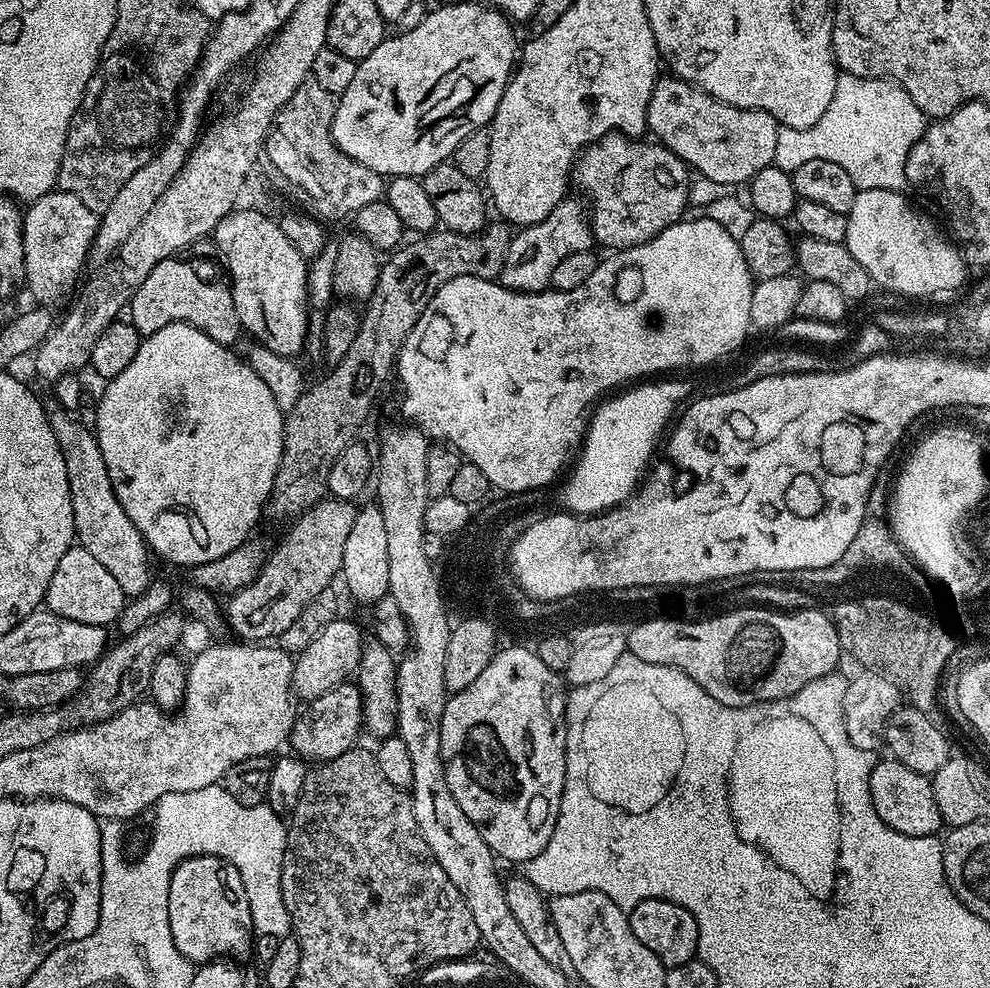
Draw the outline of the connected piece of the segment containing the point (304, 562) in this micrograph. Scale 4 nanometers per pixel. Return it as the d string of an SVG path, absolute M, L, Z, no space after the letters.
M325 498L295 517L293 528L273 552L271 549L267 553L252 584L227 597L227 627L232 627L244 642L272 642L290 630L304 607L322 590L333 587L332 579L341 575L342 553L346 551L346 538L357 511L353 501Z

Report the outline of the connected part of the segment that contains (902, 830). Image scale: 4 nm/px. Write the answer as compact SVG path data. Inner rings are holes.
M891 758L877 759L870 774L870 798L874 802L874 810L878 810L878 818L882 818L886 826L898 830L898 834L936 836L942 828L931 779L910 770L910 766L902 766L902 762Z

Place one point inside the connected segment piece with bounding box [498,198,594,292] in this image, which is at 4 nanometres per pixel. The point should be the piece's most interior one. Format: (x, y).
(535, 250)

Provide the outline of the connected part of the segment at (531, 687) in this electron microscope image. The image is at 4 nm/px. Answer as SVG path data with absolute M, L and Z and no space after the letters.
M501 647L490 666L466 690L451 693L444 707L440 733L450 794L454 794L454 802L462 806L462 814L474 822L486 846L501 861L532 860L546 850L546 842L554 834L566 778L565 699L566 684L561 673L544 665L535 650Z

